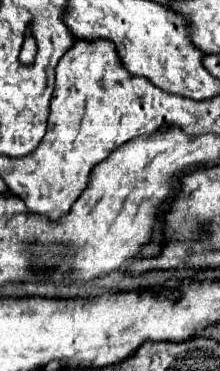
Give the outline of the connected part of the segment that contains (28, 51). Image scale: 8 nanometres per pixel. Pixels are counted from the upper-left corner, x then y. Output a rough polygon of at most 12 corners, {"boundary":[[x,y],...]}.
{"boundary":[[28,34],[20,52],[20,62],[30,64],[36,54],[36,42]]}

